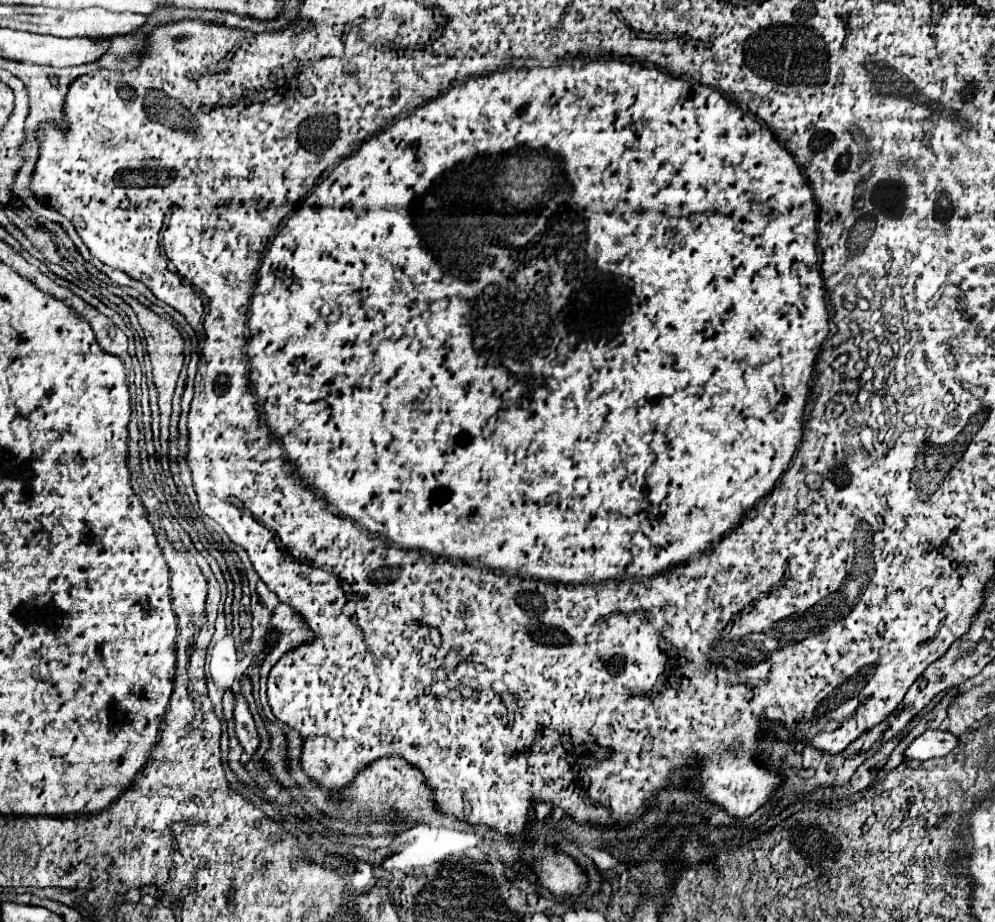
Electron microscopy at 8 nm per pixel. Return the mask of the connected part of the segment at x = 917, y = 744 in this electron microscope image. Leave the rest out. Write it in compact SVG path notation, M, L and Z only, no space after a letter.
M925 730L921 736L917 736L905 750L905 758L909 760L931 760L939 756L947 756L955 746L959 746L959 740L945 732L945 730Z

